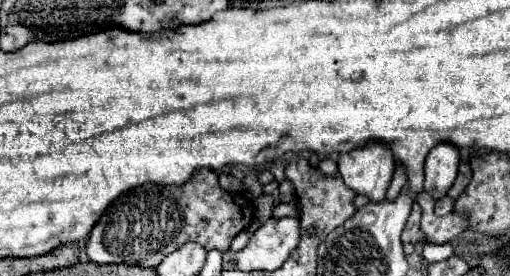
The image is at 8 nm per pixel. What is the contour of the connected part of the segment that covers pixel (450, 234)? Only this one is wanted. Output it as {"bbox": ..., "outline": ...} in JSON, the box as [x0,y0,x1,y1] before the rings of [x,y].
{"bbox":[416,191,468,243],"outline":[[[420,191],[416,201],[422,207],[422,231],[428,235],[428,243],[448,243],[468,227],[466,213],[452,211],[450,215],[438,217],[434,213],[434,199],[426,191]]]}

